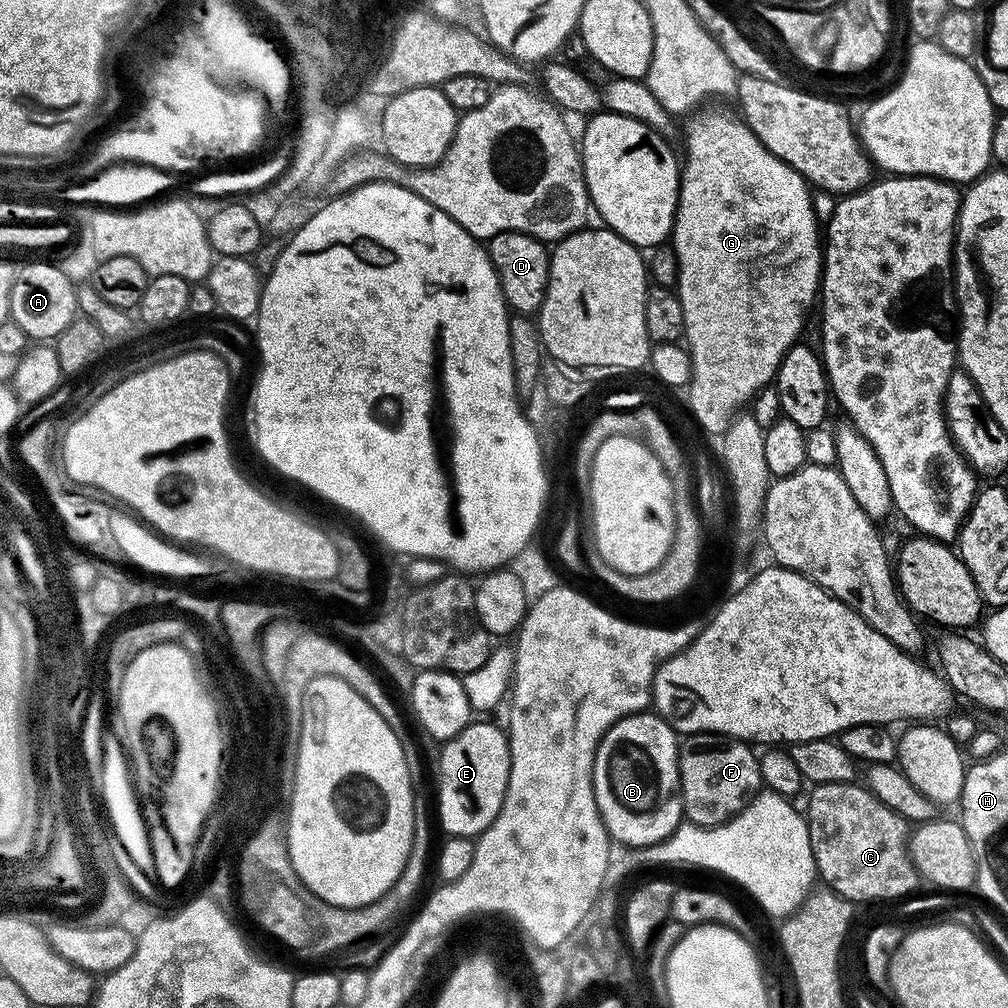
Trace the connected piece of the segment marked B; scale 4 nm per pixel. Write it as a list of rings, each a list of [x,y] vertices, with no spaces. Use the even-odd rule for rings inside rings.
[[[648,710],[623,717],[601,738],[593,758],[593,794],[613,841],[646,847],[662,843],[677,828],[684,816],[679,757],[676,729]]]

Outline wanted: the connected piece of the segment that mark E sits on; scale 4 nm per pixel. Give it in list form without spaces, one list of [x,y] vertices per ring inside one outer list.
[[[477,722],[468,723],[467,726],[452,740],[443,745],[440,752],[440,816],[438,812],[438,824],[445,828],[449,837],[471,837],[476,838],[480,833],[487,830],[491,823],[498,818],[499,811],[502,810],[503,800],[506,798],[507,784],[510,782],[511,770],[511,750],[508,745],[508,733],[503,727],[496,724],[477,724]]]

